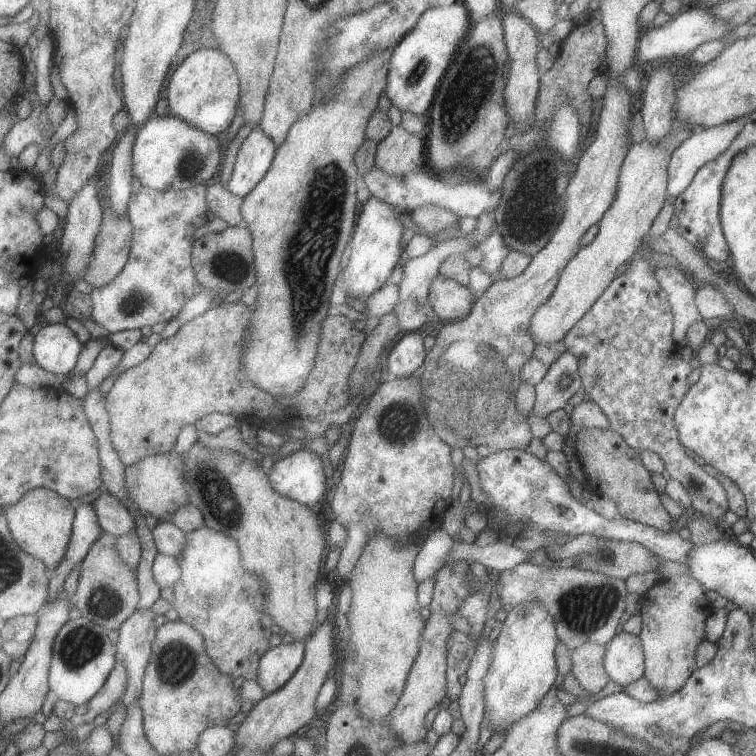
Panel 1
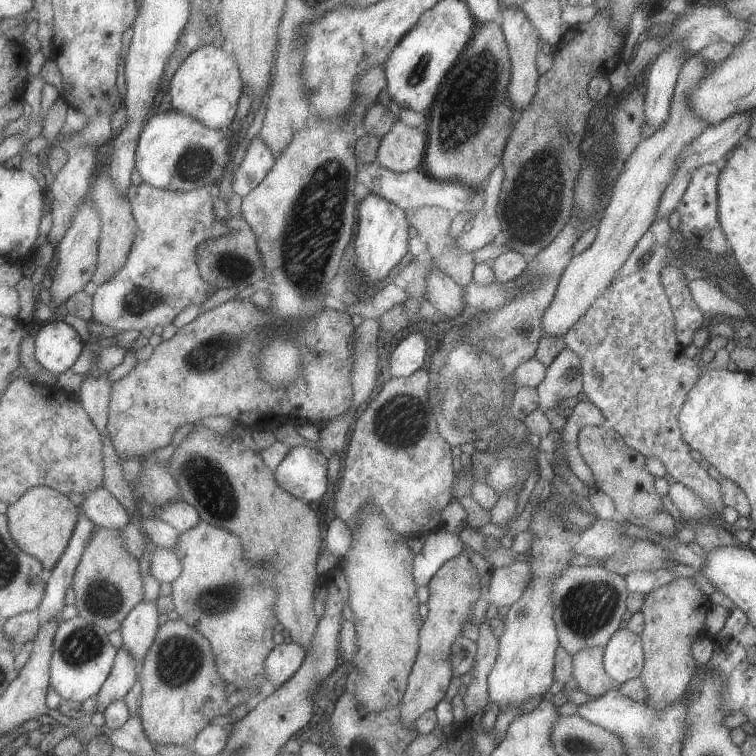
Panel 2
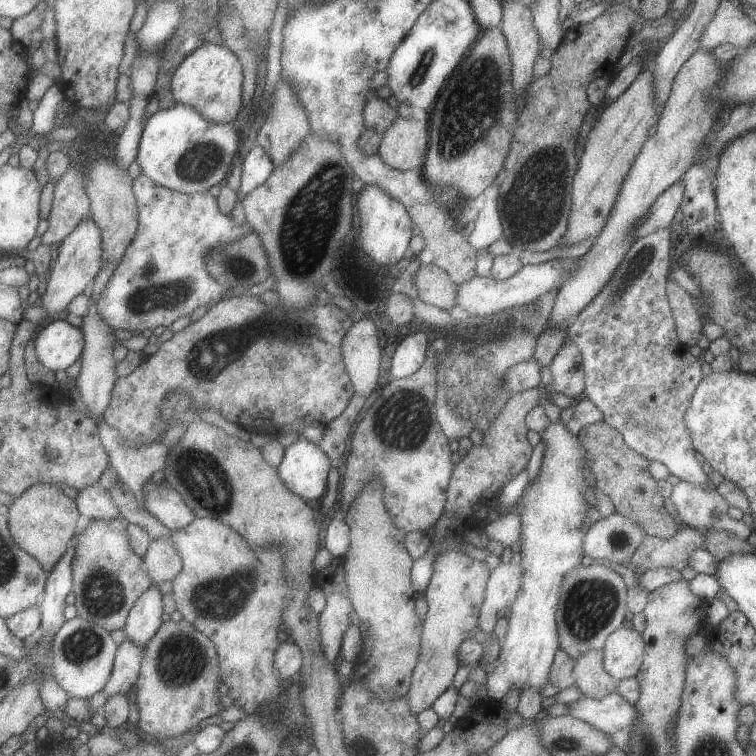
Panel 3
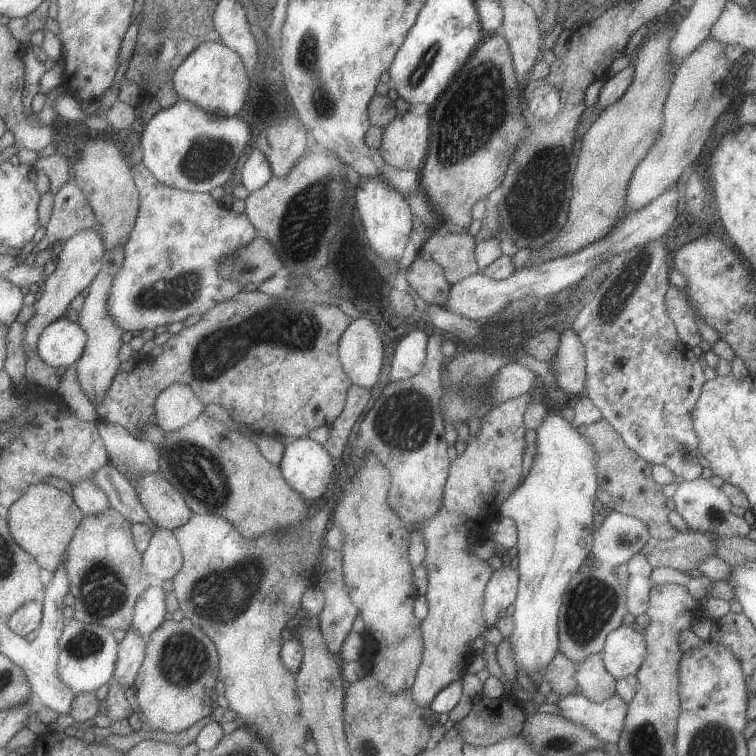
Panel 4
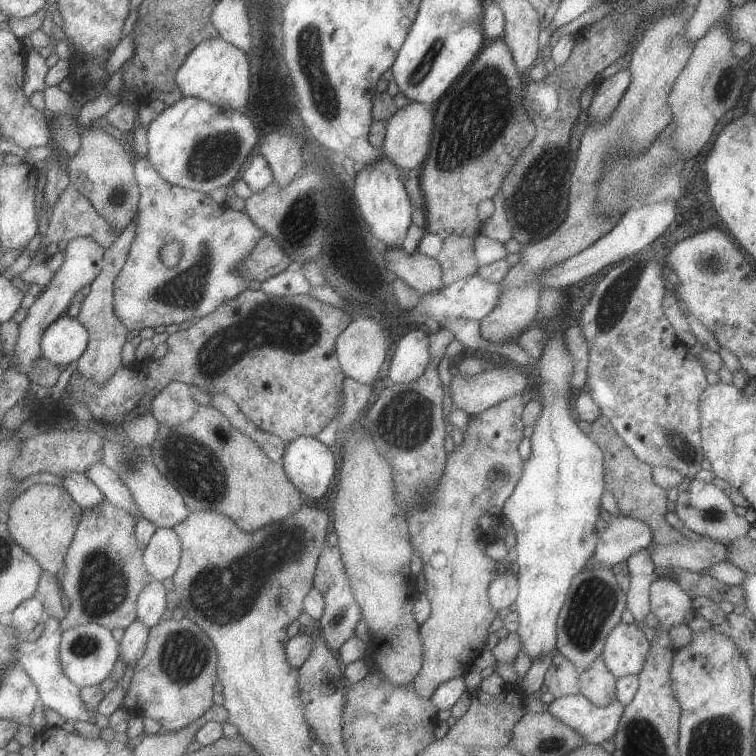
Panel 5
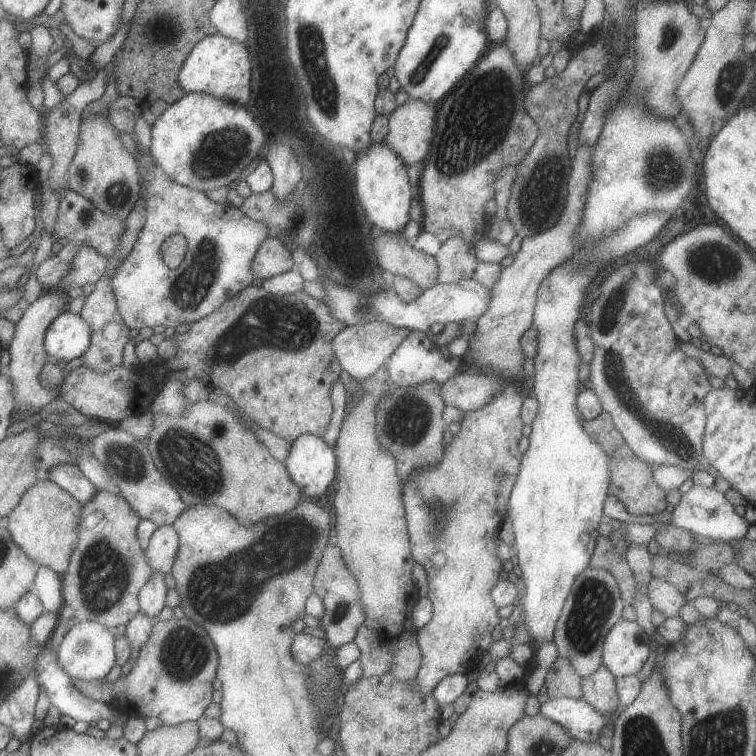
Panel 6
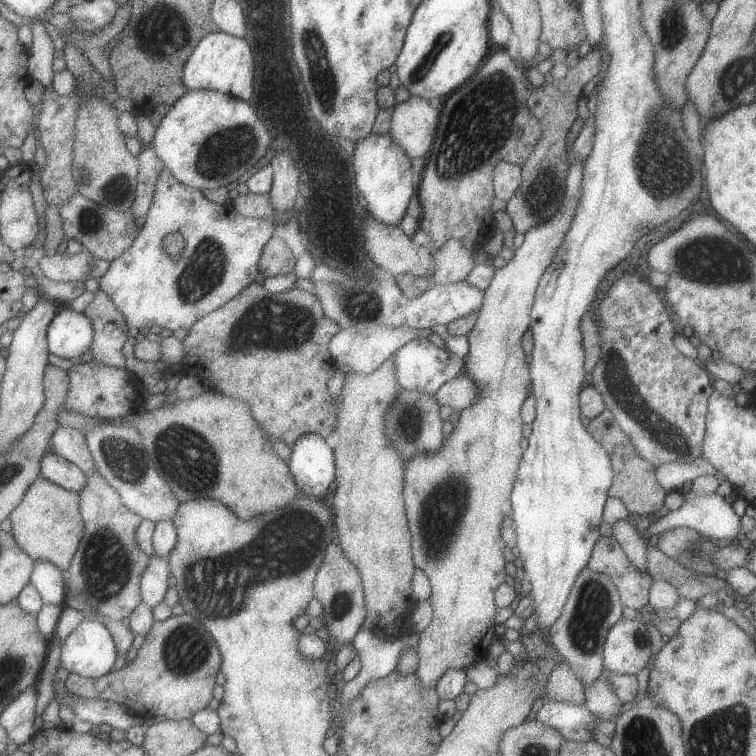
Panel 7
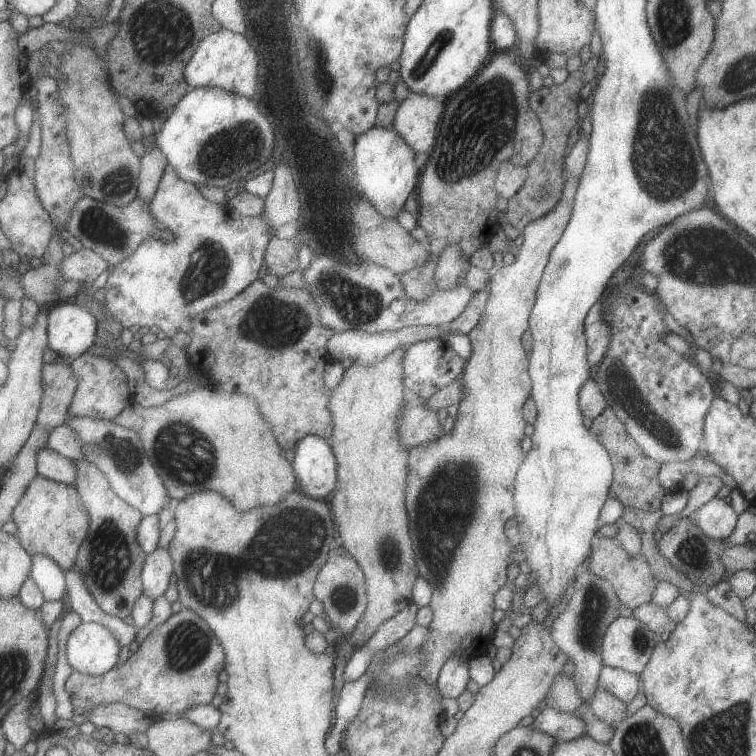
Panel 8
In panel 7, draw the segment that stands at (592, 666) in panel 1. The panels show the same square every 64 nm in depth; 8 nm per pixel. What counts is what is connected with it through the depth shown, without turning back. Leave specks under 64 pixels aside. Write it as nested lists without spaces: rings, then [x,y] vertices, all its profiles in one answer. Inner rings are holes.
[[[602,674],[593,681],[593,684],[584,688],[584,699],[583,706],[598,719],[615,722],[616,718],[623,713],[621,711],[622,702],[610,689]]]

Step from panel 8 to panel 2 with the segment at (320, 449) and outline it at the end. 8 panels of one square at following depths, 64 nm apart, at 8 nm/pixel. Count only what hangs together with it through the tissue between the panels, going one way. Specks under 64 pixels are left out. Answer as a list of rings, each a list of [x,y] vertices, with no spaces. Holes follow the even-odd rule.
[[[316,445],[292,447],[275,470],[278,483],[297,498],[311,504],[329,490],[329,460]]]

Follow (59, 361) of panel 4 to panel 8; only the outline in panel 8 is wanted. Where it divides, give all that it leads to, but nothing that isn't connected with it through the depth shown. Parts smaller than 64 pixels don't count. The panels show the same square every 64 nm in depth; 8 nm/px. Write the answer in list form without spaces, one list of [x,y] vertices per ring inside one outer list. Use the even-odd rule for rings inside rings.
[[[75,300],[58,302],[48,312],[49,348],[54,354],[79,358],[96,346],[99,326],[86,306]]]

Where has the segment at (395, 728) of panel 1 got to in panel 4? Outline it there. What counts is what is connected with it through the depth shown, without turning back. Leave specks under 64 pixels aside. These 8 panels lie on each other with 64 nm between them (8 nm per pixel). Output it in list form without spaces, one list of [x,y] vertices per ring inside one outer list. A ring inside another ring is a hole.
[[[525,392],[520,396],[498,403],[488,410],[483,418],[480,418],[481,424],[479,424],[477,434],[469,435],[465,450],[457,455],[455,460],[450,461],[447,480],[443,484],[443,500],[439,510],[431,518],[427,518],[419,526],[415,526],[415,532],[423,537],[423,544],[425,544],[426,552],[422,562],[427,568],[428,581],[424,595],[428,605],[428,614],[421,621],[421,663],[415,672],[413,685],[410,688],[411,700],[419,708],[428,707],[439,690],[443,690],[451,682],[462,679],[462,671],[467,668],[468,660],[473,657],[469,642],[480,637],[487,629],[481,608],[483,608],[485,586],[491,578],[493,570],[485,560],[477,558],[477,554],[473,552],[473,546],[490,539],[487,524],[489,525],[495,517],[487,509],[495,507],[498,501],[507,499],[521,478],[521,462],[526,446],[524,433],[527,430],[523,423],[523,416],[530,402],[530,392]]]

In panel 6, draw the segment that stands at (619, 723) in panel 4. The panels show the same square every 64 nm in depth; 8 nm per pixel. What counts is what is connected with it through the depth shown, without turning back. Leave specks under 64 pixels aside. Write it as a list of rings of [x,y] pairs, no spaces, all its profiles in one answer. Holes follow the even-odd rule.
[[[561,697],[558,699],[548,699],[544,703],[541,703],[538,714],[540,714],[541,716],[544,716],[545,718],[548,718],[551,722],[554,722],[556,725],[562,726],[567,731],[567,734],[570,734],[570,737],[572,739],[575,739],[575,740],[578,740],[584,743],[592,743],[592,742],[597,742],[597,738],[599,738],[599,732],[601,732],[601,729],[603,727],[607,727],[607,724],[609,723],[613,724],[613,716],[615,716],[617,712],[619,712],[619,710],[616,711],[614,715],[604,715],[604,714],[601,714],[600,712],[597,712],[594,708],[591,708],[591,706],[589,706],[589,703],[586,703],[582,698],[581,699],[570,699],[569,697]]]

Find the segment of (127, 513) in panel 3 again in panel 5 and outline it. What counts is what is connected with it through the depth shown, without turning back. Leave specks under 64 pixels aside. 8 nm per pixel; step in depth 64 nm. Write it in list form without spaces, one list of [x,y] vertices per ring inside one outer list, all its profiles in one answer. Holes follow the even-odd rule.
[[[99,462],[87,470],[86,476],[89,476],[97,484],[97,487],[105,494],[109,502],[113,502],[113,505],[133,514],[138,520],[145,516],[141,512],[141,506],[135,502],[133,492],[129,490],[129,486],[121,480],[121,476],[113,468]]]

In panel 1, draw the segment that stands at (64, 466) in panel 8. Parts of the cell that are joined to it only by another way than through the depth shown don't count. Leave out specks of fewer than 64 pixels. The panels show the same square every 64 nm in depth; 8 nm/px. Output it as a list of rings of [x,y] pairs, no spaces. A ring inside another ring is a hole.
[[[109,491],[99,495],[92,503],[105,533],[120,537],[135,532],[136,520],[130,510],[114,494]]]

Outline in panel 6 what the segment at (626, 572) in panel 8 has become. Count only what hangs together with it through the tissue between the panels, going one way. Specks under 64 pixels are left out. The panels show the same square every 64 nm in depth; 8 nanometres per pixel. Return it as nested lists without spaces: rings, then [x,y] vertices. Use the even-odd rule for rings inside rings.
[[[602,535],[597,537],[588,566],[592,569],[603,569],[612,574],[624,604],[631,605],[634,602],[636,596],[635,579],[624,555],[620,555],[616,551],[615,545],[609,537]]]

